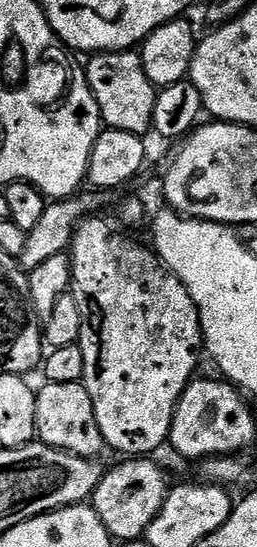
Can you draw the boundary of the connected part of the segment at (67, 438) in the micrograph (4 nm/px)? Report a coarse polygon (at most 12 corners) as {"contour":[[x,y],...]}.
{"contour":[[83,383],[36,394],[39,443],[99,457],[106,445]]}

